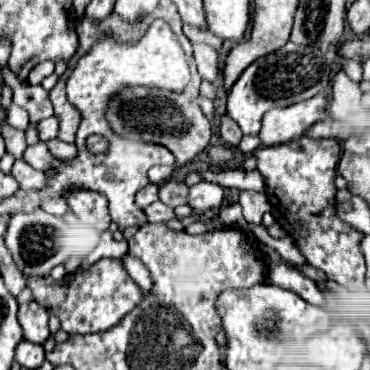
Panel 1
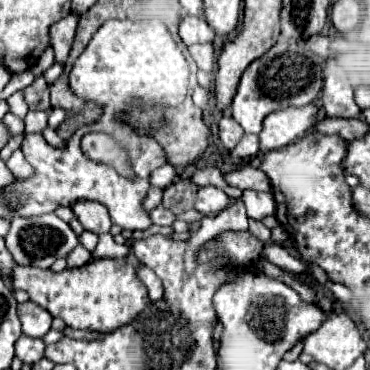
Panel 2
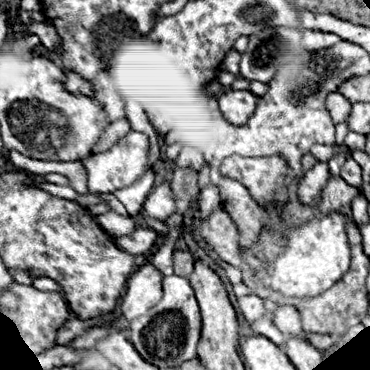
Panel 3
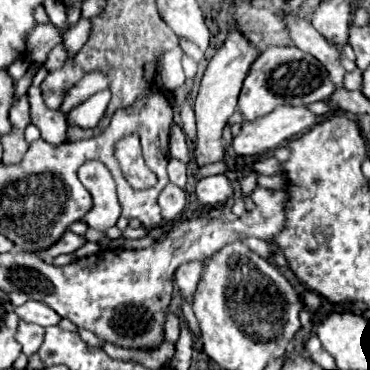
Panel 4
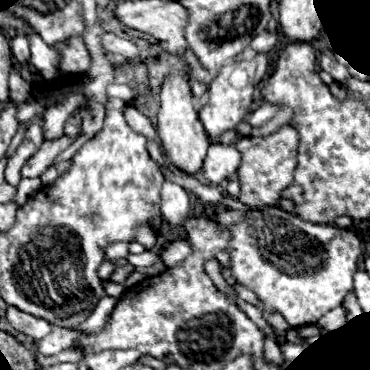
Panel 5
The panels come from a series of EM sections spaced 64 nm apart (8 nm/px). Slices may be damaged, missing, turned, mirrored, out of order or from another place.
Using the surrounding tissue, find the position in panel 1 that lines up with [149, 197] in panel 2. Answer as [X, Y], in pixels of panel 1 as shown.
[150, 189]

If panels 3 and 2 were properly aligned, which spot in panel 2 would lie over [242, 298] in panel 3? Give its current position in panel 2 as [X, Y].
[200, 61]

